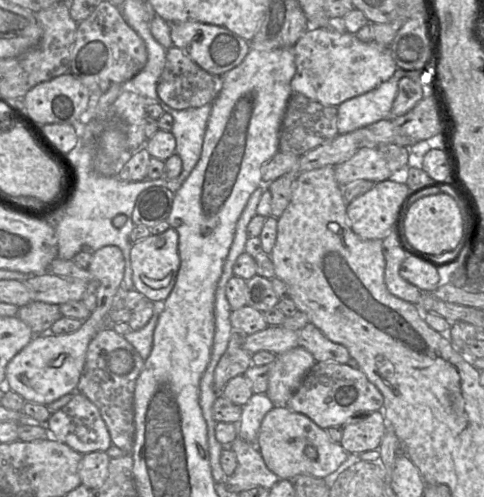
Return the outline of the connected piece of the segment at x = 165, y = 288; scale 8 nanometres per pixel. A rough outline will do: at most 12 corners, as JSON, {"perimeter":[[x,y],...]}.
{"perimeter":[[178,232],[131,245],[134,289],[156,305],[176,283]]}

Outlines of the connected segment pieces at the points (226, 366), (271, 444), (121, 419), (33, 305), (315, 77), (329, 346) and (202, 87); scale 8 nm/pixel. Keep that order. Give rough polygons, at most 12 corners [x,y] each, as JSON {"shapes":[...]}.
{"shapes":[[[232,327],[228,347],[214,371],[218,394],[230,379],[243,375],[253,354],[247,336]],[[287,406],[264,416],[255,445],[286,480],[326,478],[348,457]],[[112,326],[90,341],[77,391],[131,453],[144,360]],[[31,301],[17,315],[35,335],[50,333],[59,305]],[[312,27],[293,47],[293,93],[323,105],[398,69],[389,48]],[[311,323],[298,331],[298,346],[316,362],[347,364],[345,346],[329,340]],[[167,49],[159,98],[176,110],[212,104],[222,77]]]}

